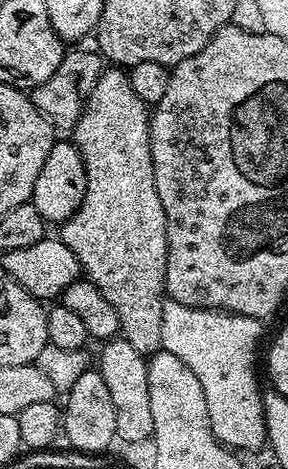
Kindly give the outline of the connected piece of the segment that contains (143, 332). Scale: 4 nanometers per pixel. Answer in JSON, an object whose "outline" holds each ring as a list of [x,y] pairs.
{"outline":[[[108,66],[97,85],[93,85],[93,93],[89,93],[83,115],[73,128],[73,142],[79,148],[85,165],[85,201],[81,201],[81,209],[58,228],[58,238],[73,249],[80,272],[93,286],[101,289],[101,297],[117,309],[121,337],[133,345],[137,353],[150,357],[163,345],[161,313],[167,295],[167,222],[153,177],[149,107],[141,101],[141,97],[137,97],[137,93],[133,93],[130,74],[124,68]]]}

